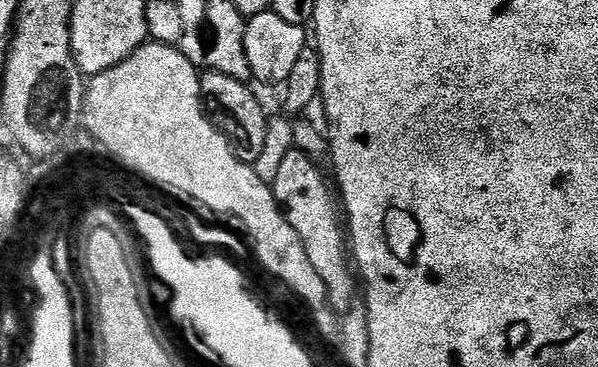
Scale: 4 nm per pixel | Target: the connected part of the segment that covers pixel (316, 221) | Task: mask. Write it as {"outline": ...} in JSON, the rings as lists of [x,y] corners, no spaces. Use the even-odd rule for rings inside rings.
{"outline":[[[292,150],[281,162],[273,191],[275,201],[282,208],[289,226],[297,230],[301,238],[301,246],[305,246],[305,254],[309,254],[309,262],[313,262],[317,274],[321,274],[321,282],[325,282],[330,307],[343,310],[357,294],[357,280],[349,263],[349,240],[345,235],[345,220],[341,215],[340,201],[329,180],[327,185],[327,180],[318,166],[320,165],[305,153]]]}

